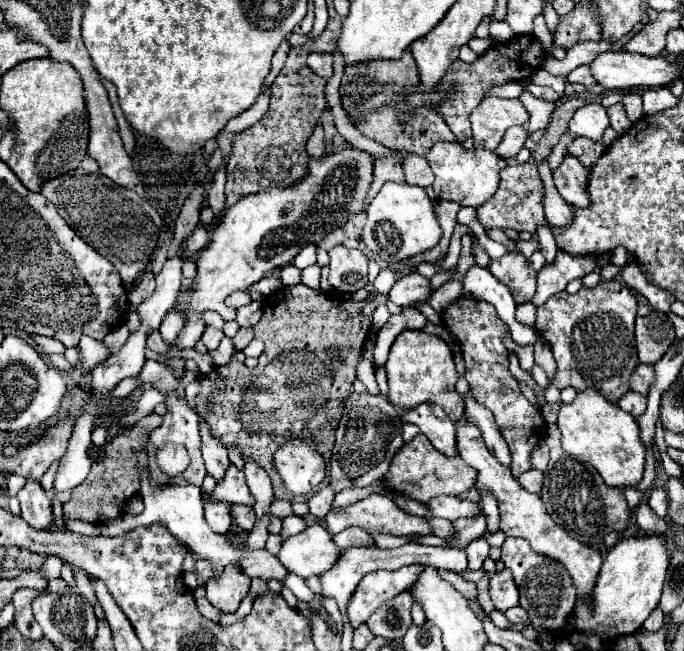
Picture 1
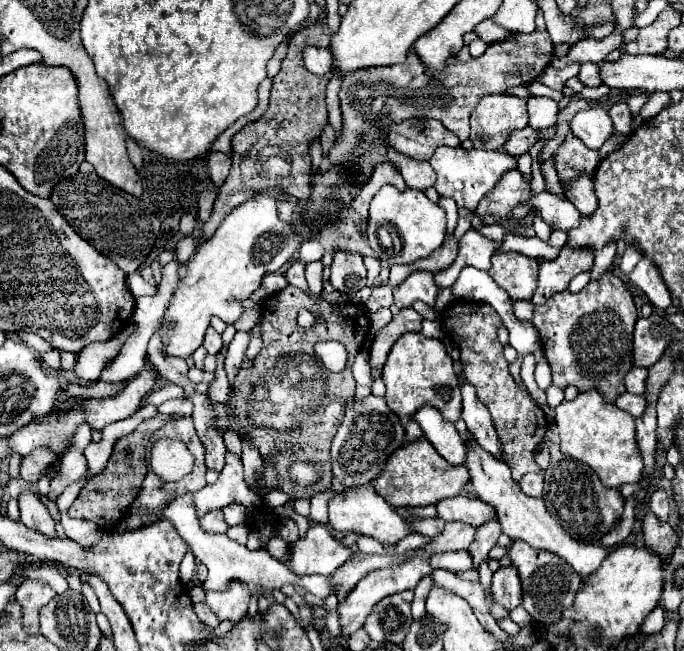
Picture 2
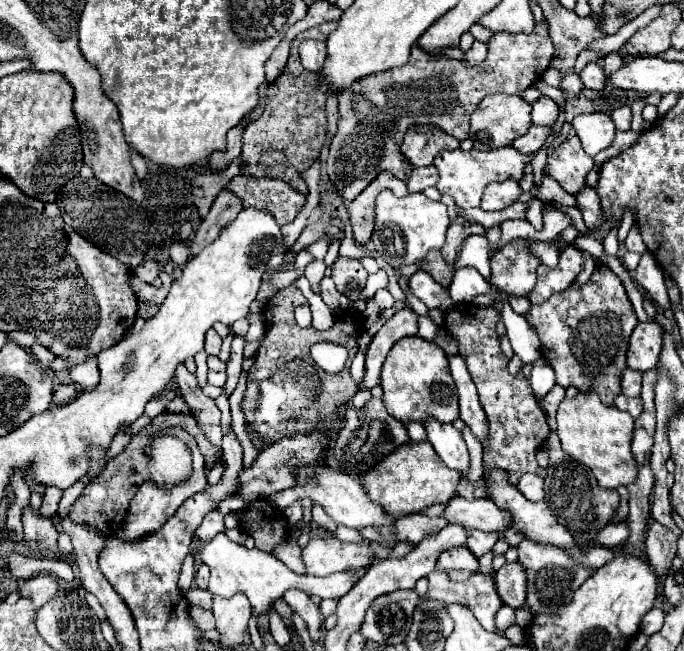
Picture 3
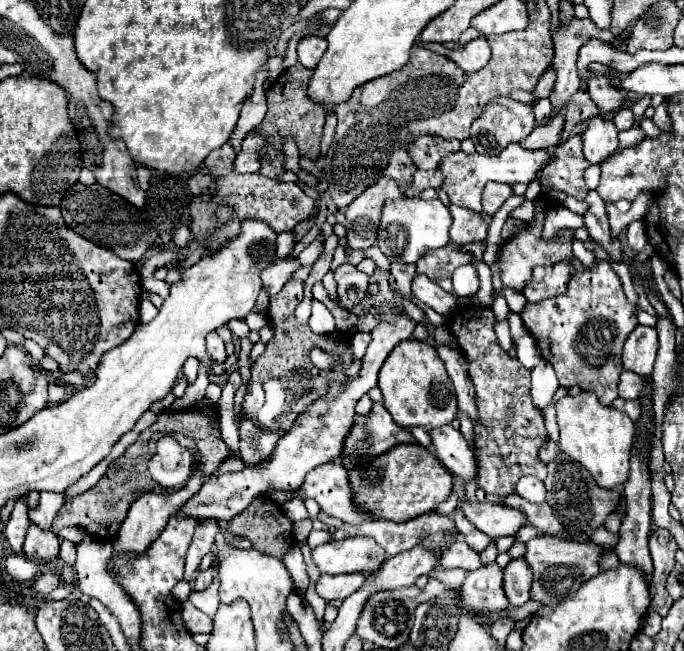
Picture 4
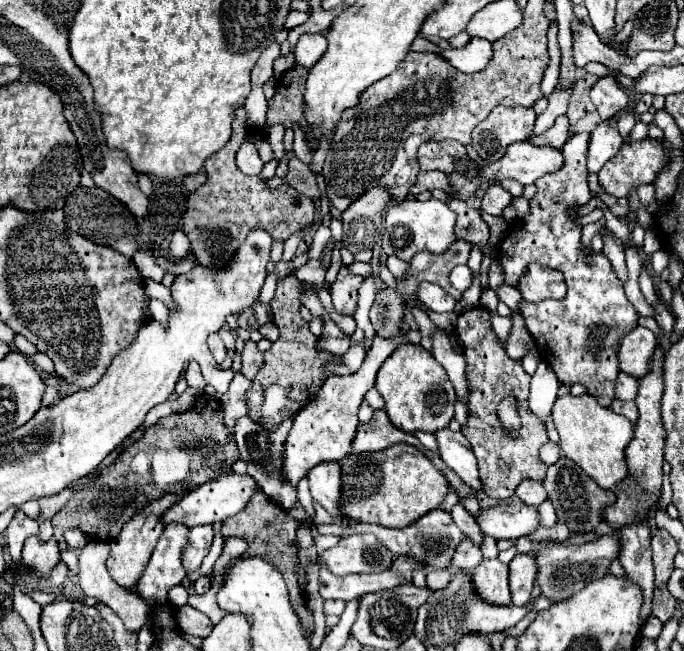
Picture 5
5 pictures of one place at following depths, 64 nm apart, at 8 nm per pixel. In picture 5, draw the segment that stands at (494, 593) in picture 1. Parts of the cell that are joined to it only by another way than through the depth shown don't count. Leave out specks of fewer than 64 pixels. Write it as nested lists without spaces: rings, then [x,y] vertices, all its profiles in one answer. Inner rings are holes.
[[[518,554],[510,564],[510,592],[512,592],[512,604],[526,606],[530,602],[530,592],[536,578],[536,562],[532,554]]]

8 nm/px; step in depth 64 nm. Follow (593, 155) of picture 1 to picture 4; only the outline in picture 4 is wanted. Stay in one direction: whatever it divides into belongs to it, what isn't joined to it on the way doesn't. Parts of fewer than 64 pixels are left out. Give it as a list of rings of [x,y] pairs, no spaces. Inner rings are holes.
[[[572,136],[554,148],[552,164],[542,172],[542,184],[556,186],[558,190],[582,200],[588,192],[584,184],[586,168],[588,160],[582,154],[582,140],[580,136]]]

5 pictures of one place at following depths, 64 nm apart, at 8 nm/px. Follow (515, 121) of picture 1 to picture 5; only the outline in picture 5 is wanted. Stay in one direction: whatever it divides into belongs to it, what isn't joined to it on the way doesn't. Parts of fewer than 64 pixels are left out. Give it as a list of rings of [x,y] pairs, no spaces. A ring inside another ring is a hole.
[[[500,104],[472,130],[472,146],[482,160],[498,160],[510,144],[532,136],[534,120],[532,108],[506,108]]]

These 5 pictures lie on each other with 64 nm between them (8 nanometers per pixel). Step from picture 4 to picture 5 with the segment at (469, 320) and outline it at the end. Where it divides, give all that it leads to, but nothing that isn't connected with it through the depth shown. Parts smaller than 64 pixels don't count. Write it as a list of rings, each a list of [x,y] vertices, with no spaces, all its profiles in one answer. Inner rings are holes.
[[[474,306],[470,310],[464,310],[458,314],[456,322],[456,336],[462,344],[464,356],[466,356],[466,378],[470,384],[470,400],[468,400],[468,426],[462,428],[462,434],[468,438],[468,442],[474,448],[482,490],[496,498],[506,500],[514,494],[516,486],[526,480],[544,480],[546,476],[546,464],[540,460],[538,450],[548,442],[546,426],[542,420],[536,420],[528,408],[528,384],[530,374],[524,372],[520,360],[512,360],[502,342],[492,332],[490,324],[490,310],[484,306]],[[504,396],[514,396],[518,404],[518,416],[522,420],[522,426],[518,430],[518,436],[510,436],[506,428],[502,428],[500,418],[496,416],[496,408]]]

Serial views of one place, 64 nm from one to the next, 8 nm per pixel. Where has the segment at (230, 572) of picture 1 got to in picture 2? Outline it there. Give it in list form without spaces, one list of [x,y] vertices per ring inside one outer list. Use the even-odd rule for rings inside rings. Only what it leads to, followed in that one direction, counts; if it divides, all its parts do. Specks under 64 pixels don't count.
[[[228,584],[226,592],[206,592],[206,604],[220,620],[238,622],[248,612],[250,592],[244,584]]]

